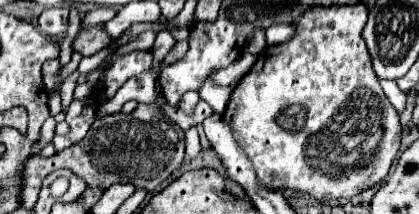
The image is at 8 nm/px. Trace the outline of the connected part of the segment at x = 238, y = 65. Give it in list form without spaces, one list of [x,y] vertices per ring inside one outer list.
[[[238,56],[236,62],[212,76],[208,76],[207,80],[214,80],[214,83],[222,83],[225,86],[230,86],[234,82],[238,82],[254,64],[254,56]]]

